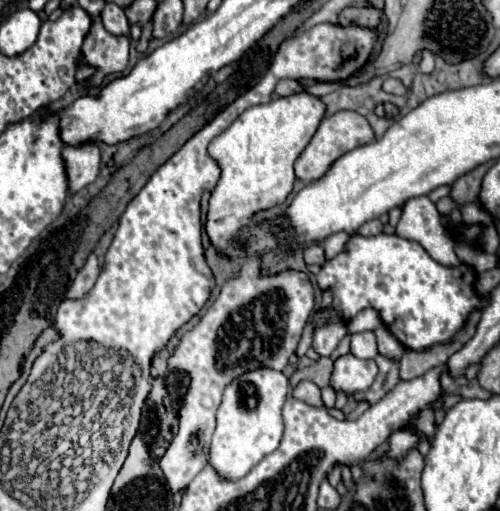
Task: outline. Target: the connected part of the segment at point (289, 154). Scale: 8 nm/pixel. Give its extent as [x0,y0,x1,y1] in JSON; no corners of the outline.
[206,92,326,256]

